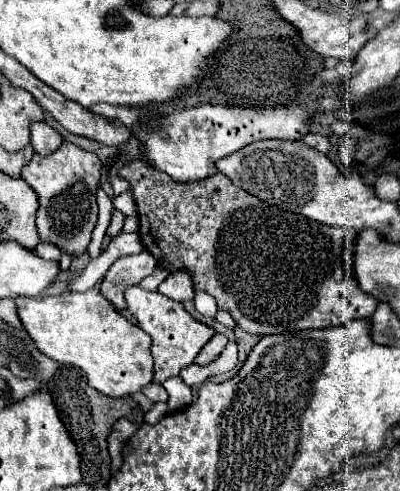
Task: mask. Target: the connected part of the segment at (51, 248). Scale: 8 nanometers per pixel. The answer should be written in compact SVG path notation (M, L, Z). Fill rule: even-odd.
M47 242L38 243L38 245L34 248L34 252L46 260L59 261L61 257L59 249L55 247L55 245Z

